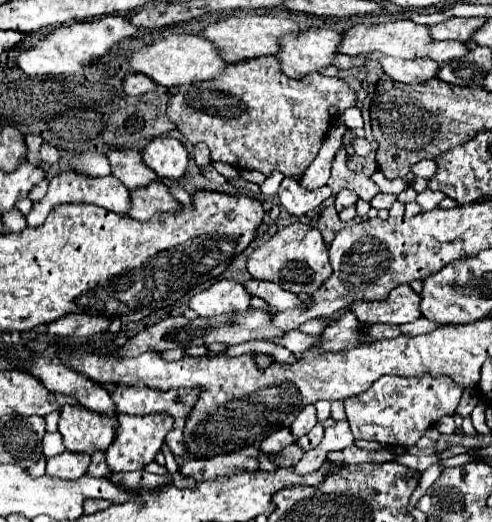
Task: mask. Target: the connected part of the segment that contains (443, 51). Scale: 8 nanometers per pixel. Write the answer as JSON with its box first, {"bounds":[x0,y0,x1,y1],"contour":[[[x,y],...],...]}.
{"bounds":[338,21,466,63],"contour":[[[388,21],[388,23],[380,23],[380,25],[354,25],[348,31],[342,33],[342,41],[338,45],[338,53],[344,55],[366,55],[378,51],[382,55],[392,55],[392,57],[400,57],[400,59],[418,59],[418,57],[430,57],[436,63],[446,63],[446,61],[454,61],[458,57],[462,57],[466,53],[464,45],[458,41],[434,41],[428,33],[426,25],[416,25],[412,21]]]}

